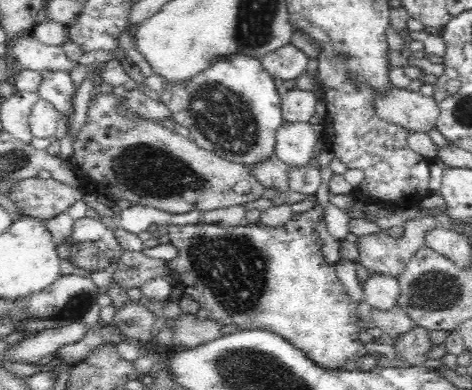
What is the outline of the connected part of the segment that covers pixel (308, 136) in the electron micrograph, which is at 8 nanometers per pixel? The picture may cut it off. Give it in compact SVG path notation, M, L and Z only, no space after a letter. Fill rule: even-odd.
M285 121L284 127L277 131L277 145L275 154L289 167L310 167L310 160L314 155L315 141L318 135L314 133L311 122L288 122Z

